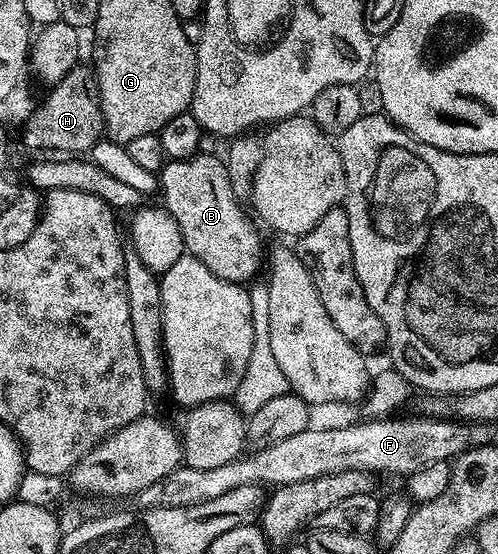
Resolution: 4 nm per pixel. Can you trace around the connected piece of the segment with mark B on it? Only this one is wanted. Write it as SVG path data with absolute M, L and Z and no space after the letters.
M199 153L183 162L168 162L157 183L161 195L163 191L162 206L180 226L186 254L201 261L209 273L225 283L247 285L262 267L264 270L265 251L263 255L259 231L251 224L252 216L243 212L240 196L231 188L226 162L220 156Z

